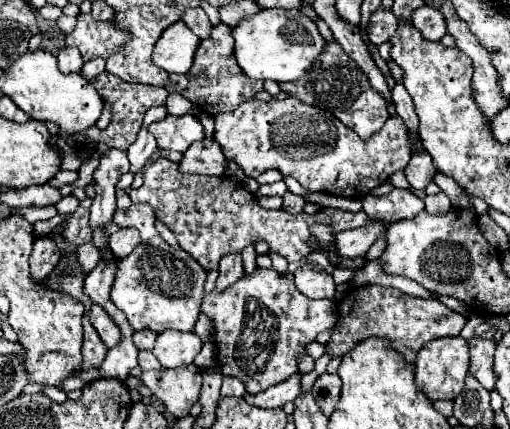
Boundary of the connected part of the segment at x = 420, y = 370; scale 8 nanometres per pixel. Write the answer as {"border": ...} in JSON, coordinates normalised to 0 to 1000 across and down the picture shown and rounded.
{"border":[[[886,783],[886,788],[851,793],[820,821],[820,834],[812,844],[816,900],[843,932],[890,932],[910,904],[910,886],[914,886],[914,872],[918,872],[918,848],[922,848],[918,797],[910,788]]]}

